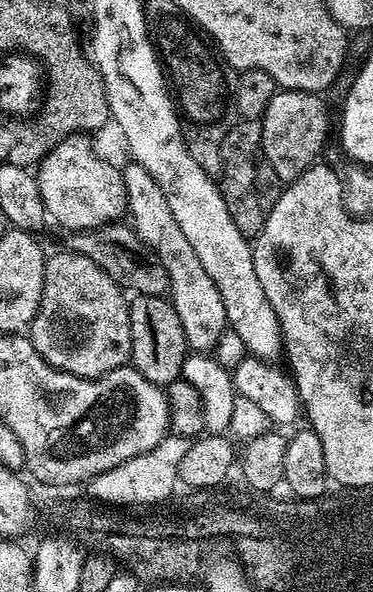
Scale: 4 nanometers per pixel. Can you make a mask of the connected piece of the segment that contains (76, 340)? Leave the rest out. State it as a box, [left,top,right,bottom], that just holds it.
[28,249,132,379]

